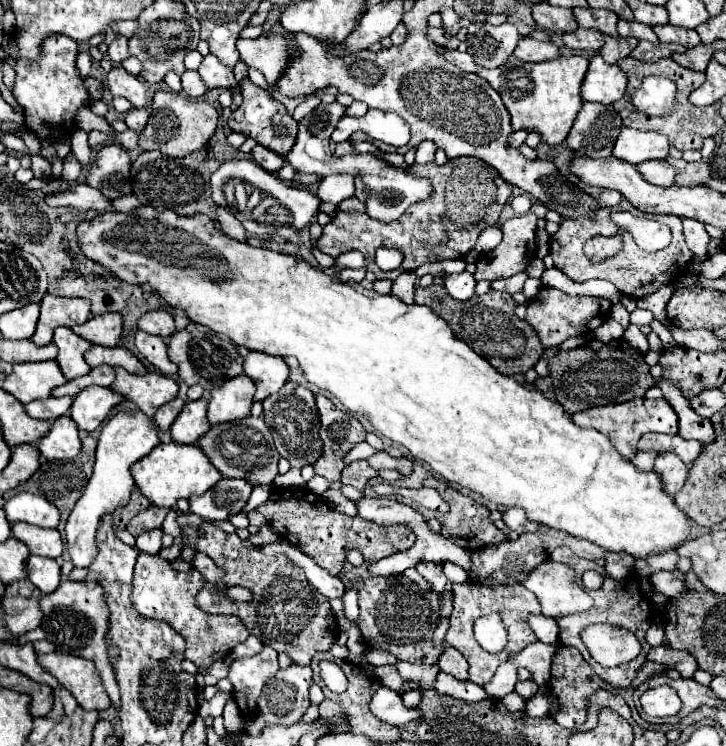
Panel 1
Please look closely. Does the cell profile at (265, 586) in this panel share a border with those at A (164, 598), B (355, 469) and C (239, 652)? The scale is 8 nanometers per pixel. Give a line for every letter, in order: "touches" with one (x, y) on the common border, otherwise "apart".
A: touches (232, 615)
B: apart
C: touches (258, 638)

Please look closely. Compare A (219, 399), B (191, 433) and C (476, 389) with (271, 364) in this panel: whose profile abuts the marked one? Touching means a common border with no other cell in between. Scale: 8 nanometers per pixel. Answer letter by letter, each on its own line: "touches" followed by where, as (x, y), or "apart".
A: touches (254, 384)
B: apart
C: touches (267, 353)

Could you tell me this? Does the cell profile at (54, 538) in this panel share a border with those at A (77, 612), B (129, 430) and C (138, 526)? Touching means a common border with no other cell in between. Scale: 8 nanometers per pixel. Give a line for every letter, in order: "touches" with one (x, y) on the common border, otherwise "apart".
A: apart
B: touches (64, 543)
C: apart

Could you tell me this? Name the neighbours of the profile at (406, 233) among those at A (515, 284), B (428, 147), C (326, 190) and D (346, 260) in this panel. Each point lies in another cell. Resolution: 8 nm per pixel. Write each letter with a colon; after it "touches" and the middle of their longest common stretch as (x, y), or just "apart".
A: apart
B: touches (424, 164)
C: touches (344, 200)
D: touches (358, 252)

